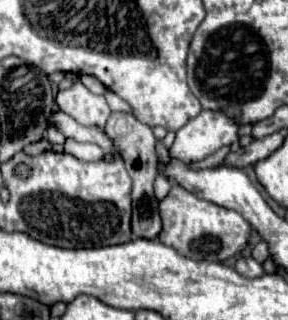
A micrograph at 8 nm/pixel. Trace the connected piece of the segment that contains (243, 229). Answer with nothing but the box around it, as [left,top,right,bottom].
[159,184,251,262]

